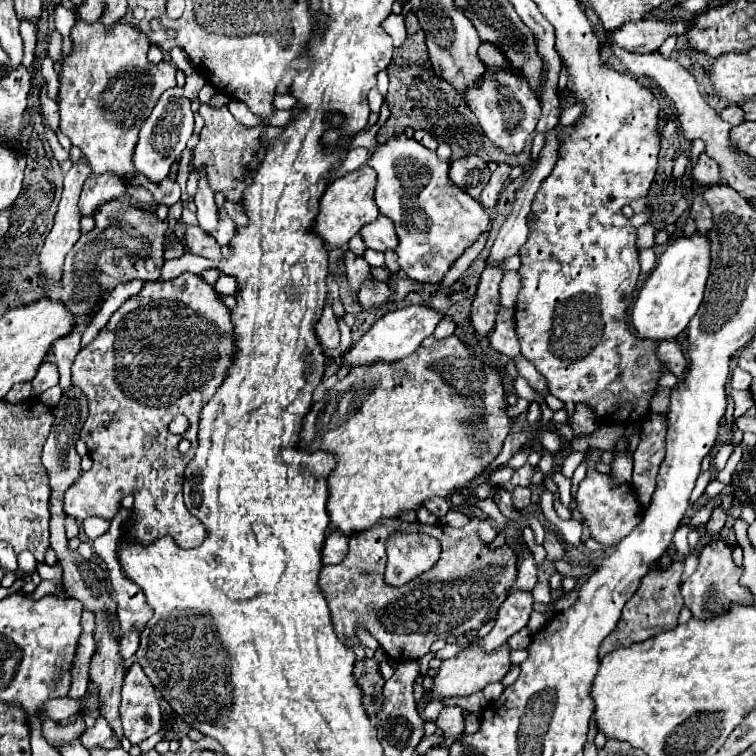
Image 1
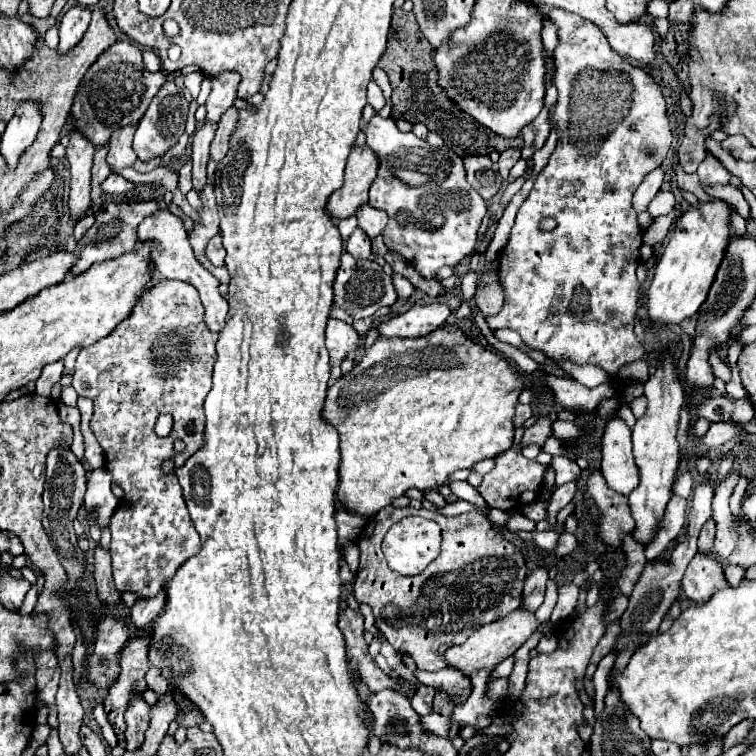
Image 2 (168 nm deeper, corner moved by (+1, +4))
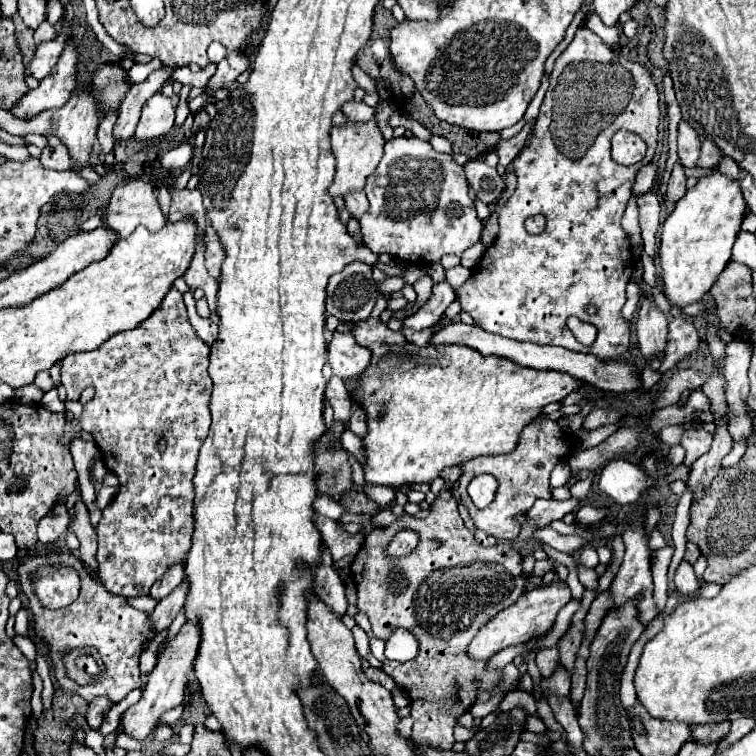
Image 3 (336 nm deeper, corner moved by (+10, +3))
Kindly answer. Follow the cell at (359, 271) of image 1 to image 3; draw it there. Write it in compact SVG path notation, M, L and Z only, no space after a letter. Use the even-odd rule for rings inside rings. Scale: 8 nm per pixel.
M349 263L341 273L335 273L329 277L327 285L327 315L337 317L339 321L365 321L377 303L379 297L385 297L377 287L371 277L371 267L365 263Z

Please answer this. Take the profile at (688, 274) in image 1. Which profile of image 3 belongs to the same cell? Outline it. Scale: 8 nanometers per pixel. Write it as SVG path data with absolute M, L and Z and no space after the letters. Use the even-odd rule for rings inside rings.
M719 171L701 177L699 183L675 203L673 213L661 227L659 245L659 279L663 295L671 305L685 307L697 303L709 293L719 273L731 259L731 247L741 227L743 211L745 199L741 195L739 183L727 179Z

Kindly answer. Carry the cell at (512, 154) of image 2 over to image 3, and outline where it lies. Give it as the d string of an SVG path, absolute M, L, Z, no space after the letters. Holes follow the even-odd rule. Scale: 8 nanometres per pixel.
M533 121L527 123L515 137L497 143L497 149L495 149L495 151L497 151L497 155L499 155L499 165L505 165L505 167L507 167L507 165L523 151L523 147L525 147L525 143L527 143L527 139L529 139L531 127L533 127Z

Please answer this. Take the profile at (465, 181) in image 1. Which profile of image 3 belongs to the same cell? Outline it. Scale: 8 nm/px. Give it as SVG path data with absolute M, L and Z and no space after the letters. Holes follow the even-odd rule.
M471 159L469 163L463 165L463 171L477 199L491 205L501 197L505 183L495 167L489 167L483 159Z

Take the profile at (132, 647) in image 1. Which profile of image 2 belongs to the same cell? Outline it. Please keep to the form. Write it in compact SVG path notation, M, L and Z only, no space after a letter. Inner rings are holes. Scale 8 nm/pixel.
M162 590L160 594L156 594L154 598L140 598L138 604L132 606L130 610L130 620L134 624L134 628L142 628L148 622L152 622L166 606L166 592Z

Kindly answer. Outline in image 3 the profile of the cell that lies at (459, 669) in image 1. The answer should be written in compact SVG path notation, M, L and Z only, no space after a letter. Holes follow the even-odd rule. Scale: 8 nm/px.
M557 581L557 583L545 585L545 587L537 587L525 595L521 595L521 599L517 603L513 603L505 611L497 613L489 623L485 623L477 631L477 635L473 637L473 641L467 647L467 655L475 661L487 661L489 657L493 657L495 653L499 653L505 647L521 645L535 635L543 635L545 631L549 631L553 627L559 609L563 605L567 605L569 599L571 599L571 591L569 591L565 581Z

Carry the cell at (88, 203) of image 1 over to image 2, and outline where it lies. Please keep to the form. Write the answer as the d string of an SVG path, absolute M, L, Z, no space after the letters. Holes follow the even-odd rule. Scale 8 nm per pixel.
M122 126L122 130L114 130L110 138L110 152L106 162L110 164L112 170L120 170L126 166L132 166L136 162L136 154L132 148L132 138L134 138L136 126Z

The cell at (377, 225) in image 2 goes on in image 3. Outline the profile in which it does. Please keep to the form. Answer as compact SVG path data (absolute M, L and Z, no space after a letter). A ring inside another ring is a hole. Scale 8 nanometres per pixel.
M361 191L361 193L347 195L347 197L345 197L345 207L347 207L347 211L351 213L351 217L361 219L361 215L365 215L367 209L369 209L369 203L367 203L365 193Z

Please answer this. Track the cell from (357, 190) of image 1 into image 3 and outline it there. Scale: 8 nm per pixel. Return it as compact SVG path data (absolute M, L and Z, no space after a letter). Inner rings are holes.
M371 119L369 123L361 123L361 127L357 127L357 123L349 123L349 121L345 127L333 127L331 147L333 147L333 155L337 157L337 173L335 173L335 183L329 187L329 195L345 197L349 193L363 191L367 177L375 171L375 167L381 161L383 143L385 143L385 139L383 139L379 127L375 125L375 119Z

